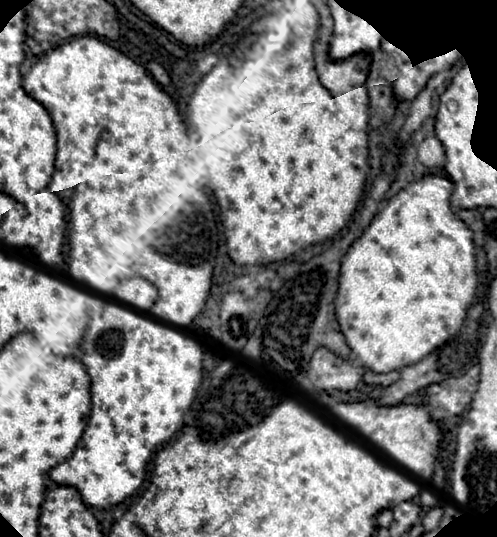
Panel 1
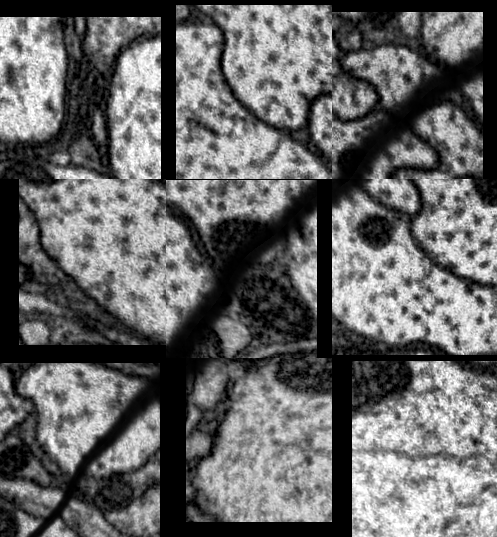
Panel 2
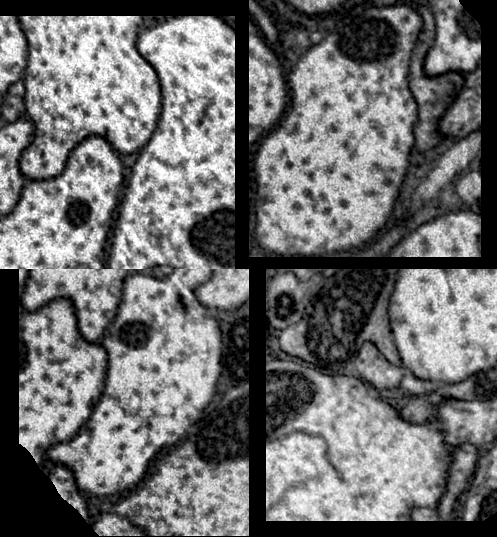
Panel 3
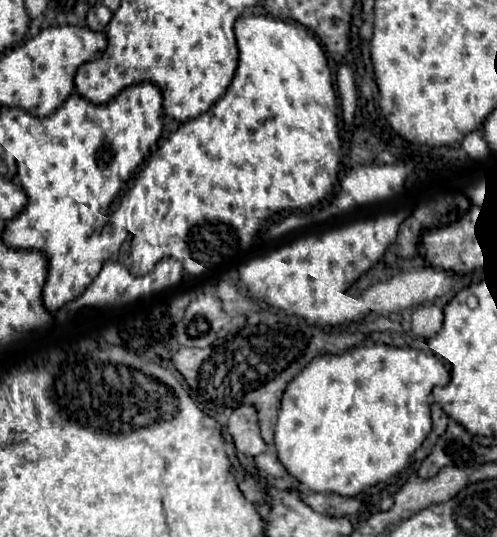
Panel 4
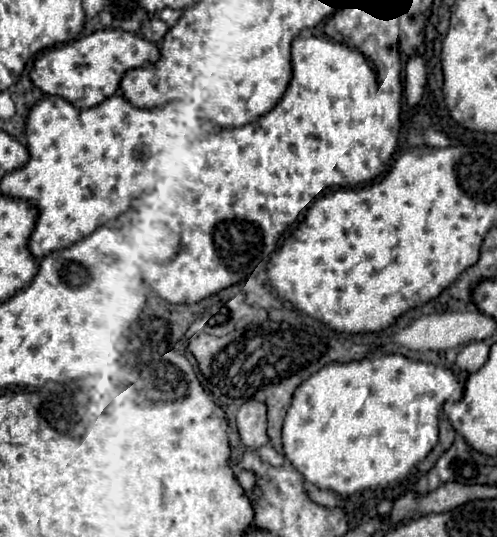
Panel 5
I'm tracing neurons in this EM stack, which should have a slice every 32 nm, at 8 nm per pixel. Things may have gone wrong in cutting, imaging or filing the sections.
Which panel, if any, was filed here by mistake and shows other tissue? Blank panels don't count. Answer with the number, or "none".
none

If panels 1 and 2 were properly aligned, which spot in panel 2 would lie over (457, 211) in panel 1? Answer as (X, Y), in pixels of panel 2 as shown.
(32, 413)

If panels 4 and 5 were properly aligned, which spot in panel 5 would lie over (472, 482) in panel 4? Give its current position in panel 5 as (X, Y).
(471, 499)

